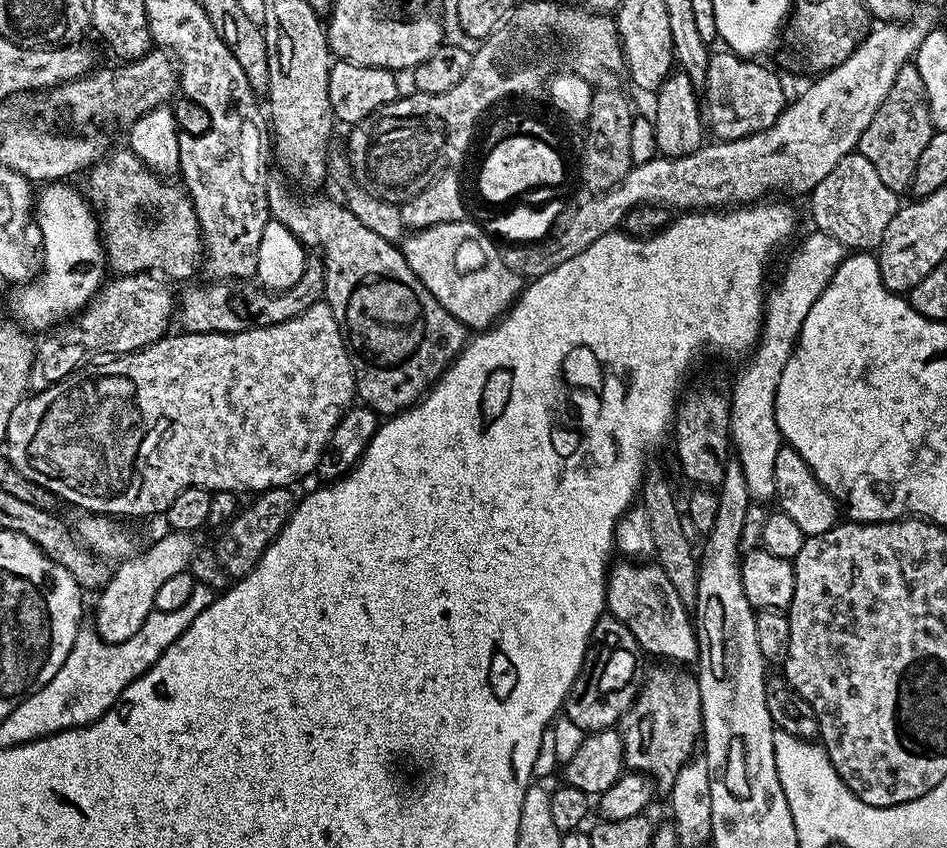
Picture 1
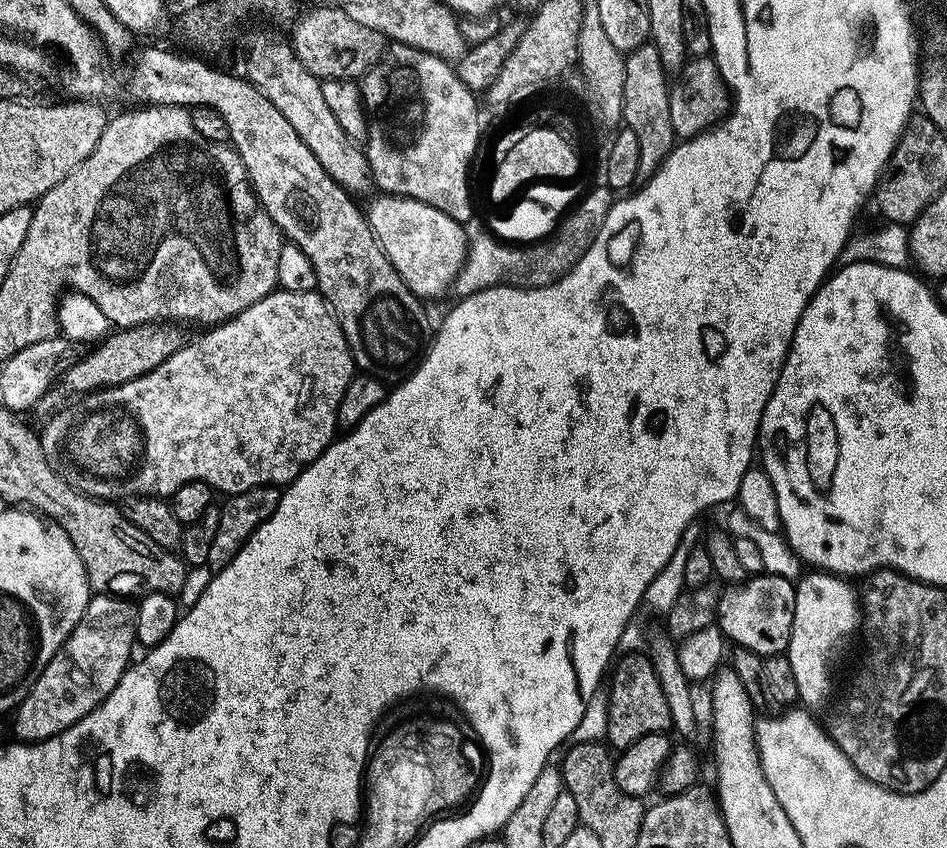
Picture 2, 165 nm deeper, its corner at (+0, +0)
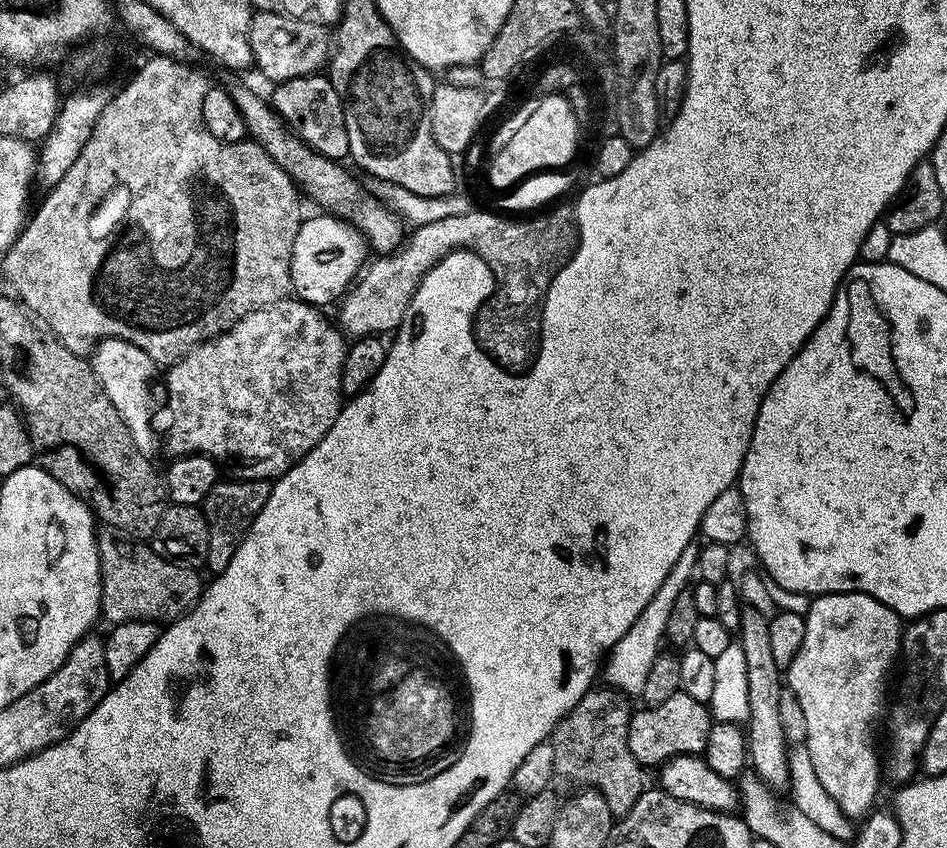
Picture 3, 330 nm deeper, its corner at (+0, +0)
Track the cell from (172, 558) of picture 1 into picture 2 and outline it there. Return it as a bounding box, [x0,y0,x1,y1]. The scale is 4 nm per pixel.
[12,594,136,742]

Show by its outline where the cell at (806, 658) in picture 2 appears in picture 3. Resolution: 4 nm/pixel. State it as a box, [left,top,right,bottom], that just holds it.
[786,592,902,818]

